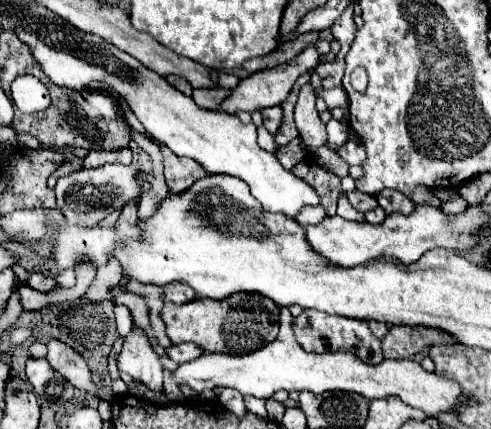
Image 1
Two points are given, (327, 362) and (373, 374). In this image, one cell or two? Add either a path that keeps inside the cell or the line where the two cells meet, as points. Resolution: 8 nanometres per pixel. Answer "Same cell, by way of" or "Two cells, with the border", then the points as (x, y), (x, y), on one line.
Same cell, by way of (350, 367)

